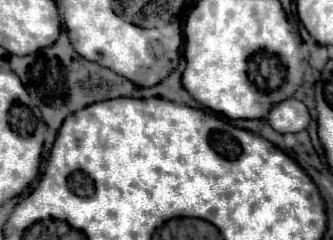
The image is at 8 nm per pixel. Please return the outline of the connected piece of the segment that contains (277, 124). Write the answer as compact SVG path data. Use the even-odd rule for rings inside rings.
M289 98L285 102L279 102L267 116L269 124L285 134L285 132L301 132L309 126L311 122L311 116L309 116L309 110L307 106L297 100L297 98Z

